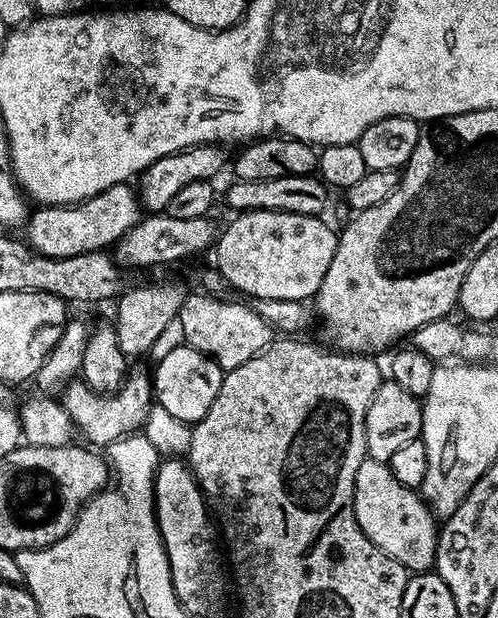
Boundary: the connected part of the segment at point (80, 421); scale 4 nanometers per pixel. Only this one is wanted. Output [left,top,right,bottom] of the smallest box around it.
[61,368,153,447]

